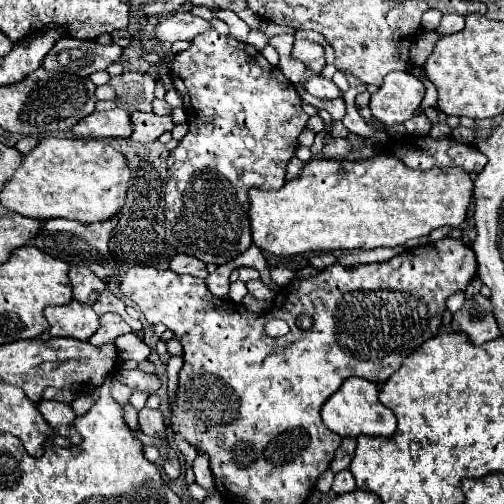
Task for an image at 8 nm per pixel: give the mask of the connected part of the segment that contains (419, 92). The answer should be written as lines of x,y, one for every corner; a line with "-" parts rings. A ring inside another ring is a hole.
392,71
370,99
372,115
384,125
404,123
420,107
424,99
424,85
408,71

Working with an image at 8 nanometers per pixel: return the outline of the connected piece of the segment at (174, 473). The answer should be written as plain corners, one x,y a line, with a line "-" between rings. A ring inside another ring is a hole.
170,459
164,463
164,473
168,475
168,479
178,479
182,475
182,463
178,459

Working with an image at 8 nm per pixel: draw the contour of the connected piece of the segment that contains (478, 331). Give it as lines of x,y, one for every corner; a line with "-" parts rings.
482,293
468,297
464,301
464,307
454,313
452,329
468,333
474,345
482,345
500,337
500,329
494,317
494,307
490,297
484,297

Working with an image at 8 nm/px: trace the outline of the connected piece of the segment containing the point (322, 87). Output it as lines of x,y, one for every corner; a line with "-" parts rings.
322,75
308,77
304,87
306,87
308,93
312,93
314,97
320,97
320,99
336,99
336,97
340,97
340,89
330,79
326,79

